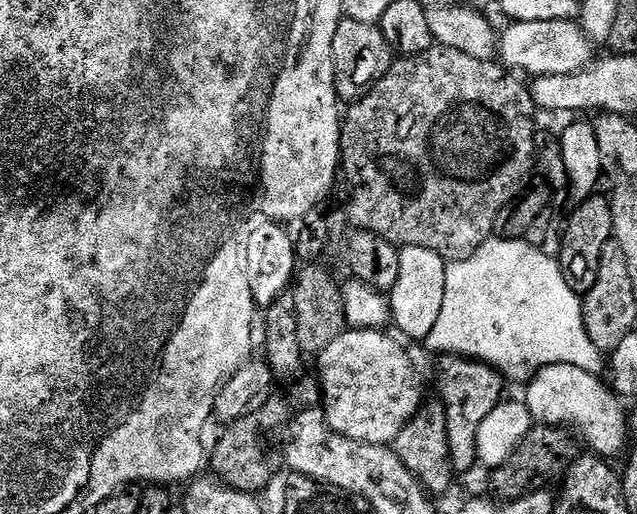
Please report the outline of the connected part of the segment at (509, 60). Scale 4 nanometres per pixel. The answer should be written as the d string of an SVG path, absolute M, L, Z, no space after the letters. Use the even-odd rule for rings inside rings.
M530 21L507 24L508 28L498 35L498 59L505 68L525 71L528 77L537 75L573 75L593 62L594 45L585 37L579 22Z

